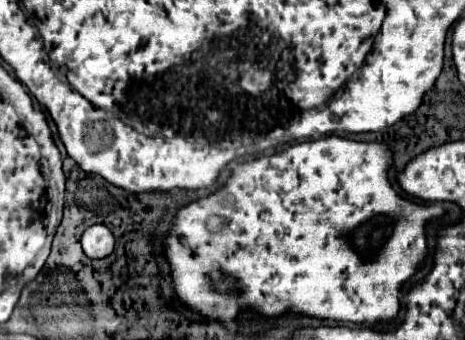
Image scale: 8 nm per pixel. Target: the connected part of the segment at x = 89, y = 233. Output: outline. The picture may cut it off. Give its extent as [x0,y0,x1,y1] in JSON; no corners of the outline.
[81,224,115,258]

